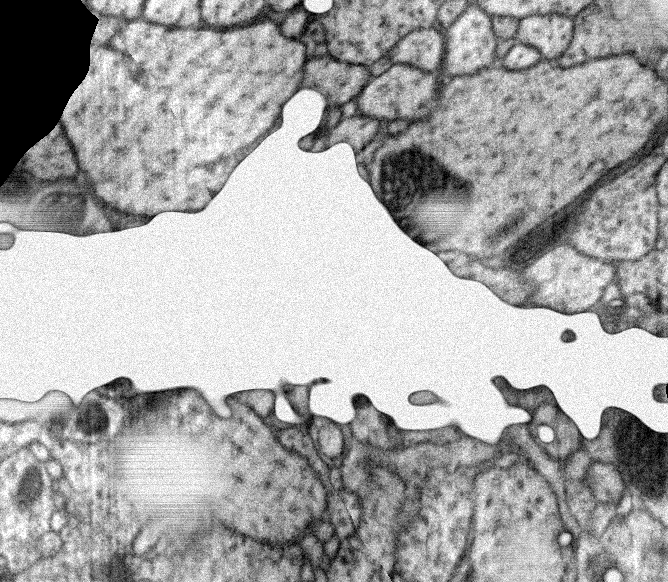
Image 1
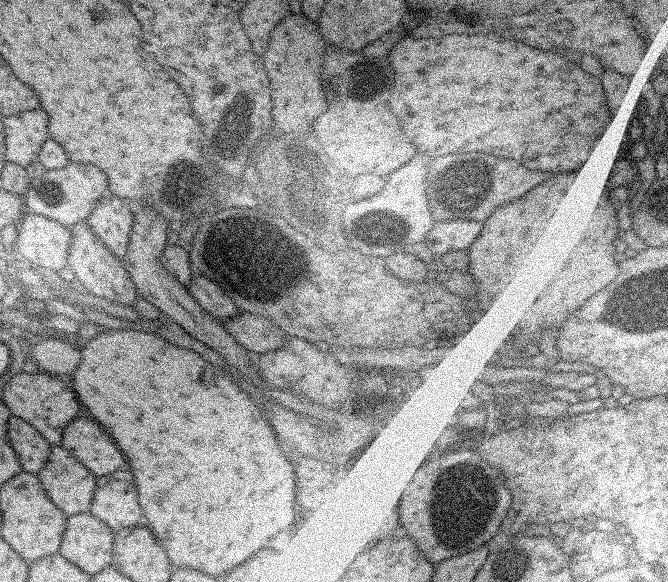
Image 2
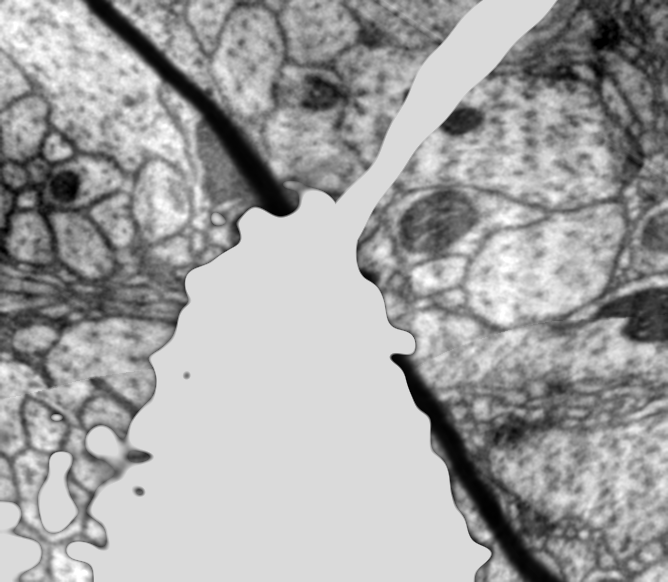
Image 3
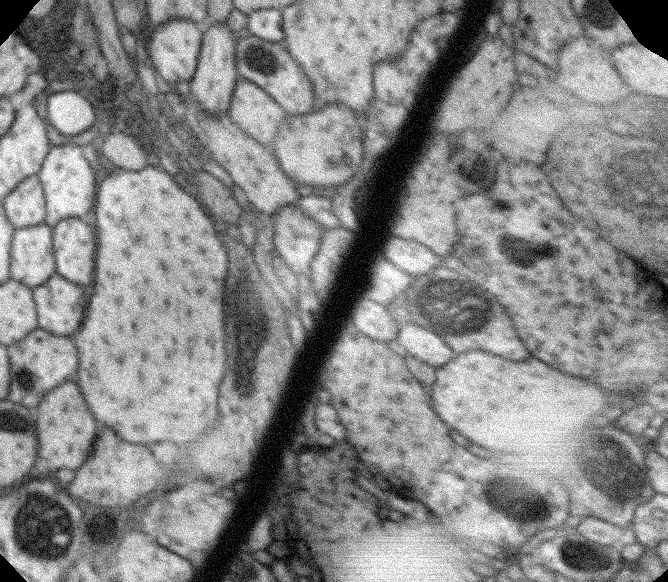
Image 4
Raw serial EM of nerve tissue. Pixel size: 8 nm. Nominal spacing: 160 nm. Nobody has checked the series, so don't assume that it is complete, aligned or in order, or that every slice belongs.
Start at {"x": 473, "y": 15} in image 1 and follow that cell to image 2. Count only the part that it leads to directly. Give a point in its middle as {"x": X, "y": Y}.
{"x": 68, "y": 196}

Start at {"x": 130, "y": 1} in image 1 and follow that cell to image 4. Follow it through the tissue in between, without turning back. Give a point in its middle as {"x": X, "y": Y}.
{"x": 43, "y": 360}

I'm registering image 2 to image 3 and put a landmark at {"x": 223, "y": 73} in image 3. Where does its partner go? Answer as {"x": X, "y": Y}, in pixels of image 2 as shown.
{"x": 276, "y": 66}

